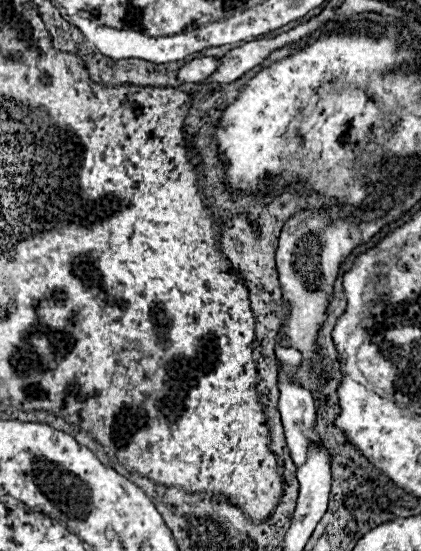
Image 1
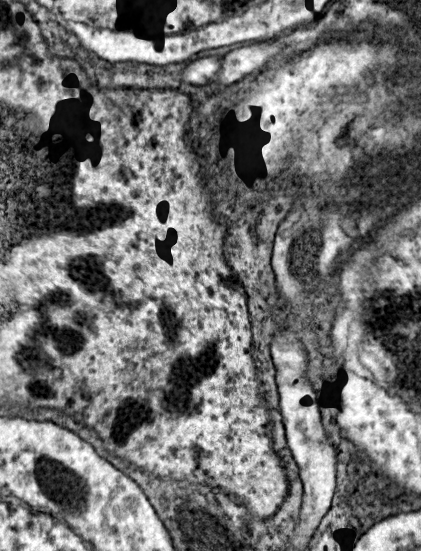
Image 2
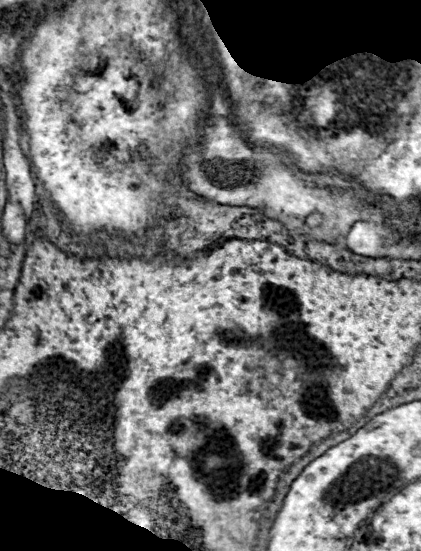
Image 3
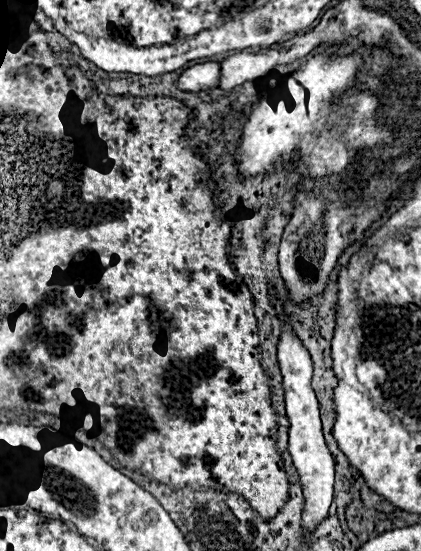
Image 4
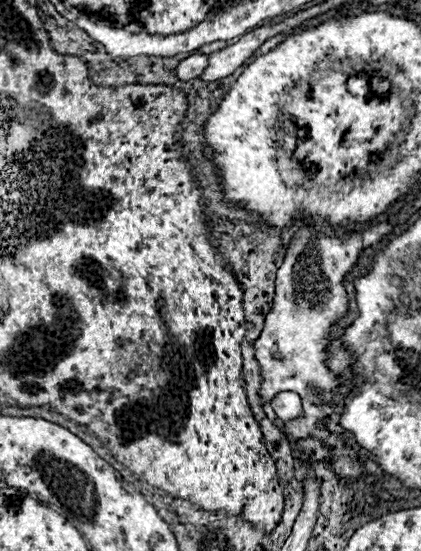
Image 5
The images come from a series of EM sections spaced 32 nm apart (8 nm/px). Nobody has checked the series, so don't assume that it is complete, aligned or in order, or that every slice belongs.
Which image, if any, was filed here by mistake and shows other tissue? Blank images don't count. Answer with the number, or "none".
none

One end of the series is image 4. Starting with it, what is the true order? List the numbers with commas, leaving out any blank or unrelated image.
4, 2, 1, 3, 5

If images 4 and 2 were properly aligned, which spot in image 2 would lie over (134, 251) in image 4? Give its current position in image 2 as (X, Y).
(141, 257)

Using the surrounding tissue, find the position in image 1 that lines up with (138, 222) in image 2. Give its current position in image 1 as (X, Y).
(134, 213)

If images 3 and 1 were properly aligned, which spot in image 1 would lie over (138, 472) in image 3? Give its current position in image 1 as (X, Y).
(5, 276)

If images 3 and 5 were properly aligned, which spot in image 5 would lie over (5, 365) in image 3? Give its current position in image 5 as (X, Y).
(57, 100)

